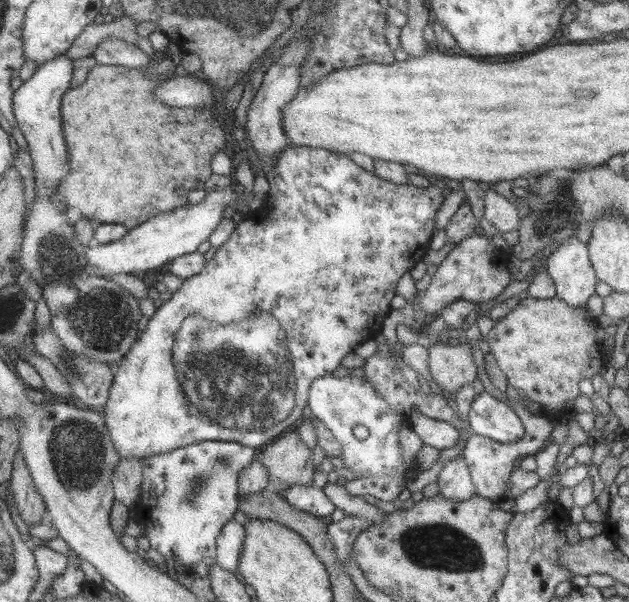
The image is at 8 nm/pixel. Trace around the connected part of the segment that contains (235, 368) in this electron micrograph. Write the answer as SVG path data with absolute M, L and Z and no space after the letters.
M290 144L280 151L263 175L269 184L264 201L236 225L230 237L216 248L214 256L204 263L196 275L186 278L172 296L161 303L140 336L115 365L113 382L101 411L120 459L136 457L141 460L144 456L166 453L202 440L233 441L246 447L262 448L283 432L295 428L302 420L302 409L307 405L312 380L332 373L340 366L342 357L352 352L357 344L374 340L380 334L384 319L392 311L390 299L397 292L396 281L418 261L422 261L429 251L436 210L444 200L442 191L435 186L422 188L410 183L389 183L358 167L346 154L322 147L296 147Z

